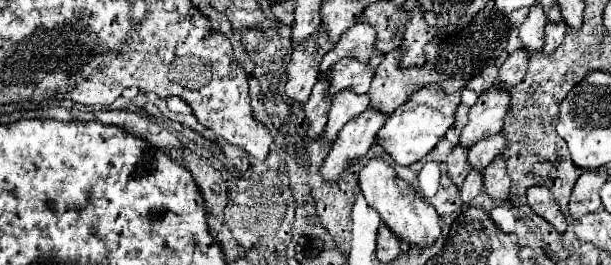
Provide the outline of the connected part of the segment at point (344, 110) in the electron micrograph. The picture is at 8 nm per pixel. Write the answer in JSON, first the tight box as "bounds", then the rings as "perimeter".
{"bounds":[324,91,370,143],"perimeter":[[[342,91],[338,95],[334,95],[332,99],[332,107],[328,111],[328,123],[324,127],[324,137],[328,143],[334,143],[334,139],[338,137],[338,131],[354,117],[358,117],[360,113],[364,113],[370,105],[368,95],[356,95],[350,91]]]}

